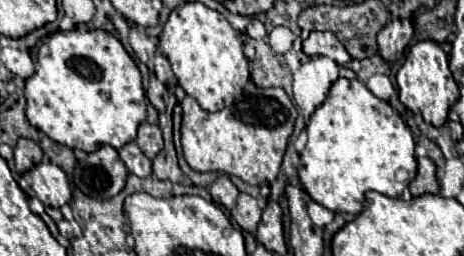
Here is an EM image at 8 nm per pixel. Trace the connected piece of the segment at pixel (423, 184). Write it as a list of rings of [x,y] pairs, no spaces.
[[[429,157],[417,159],[417,177],[409,183],[411,195],[425,195],[425,193],[439,193],[439,183],[435,177],[435,165]]]

